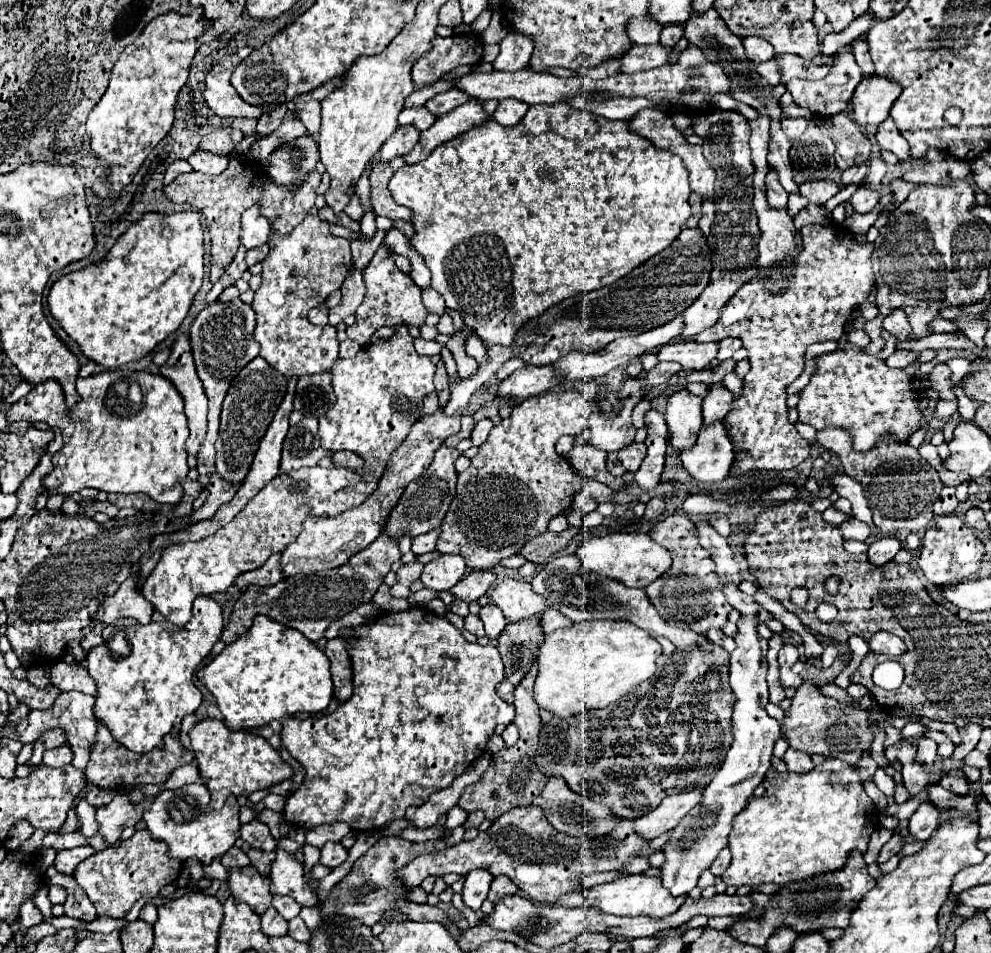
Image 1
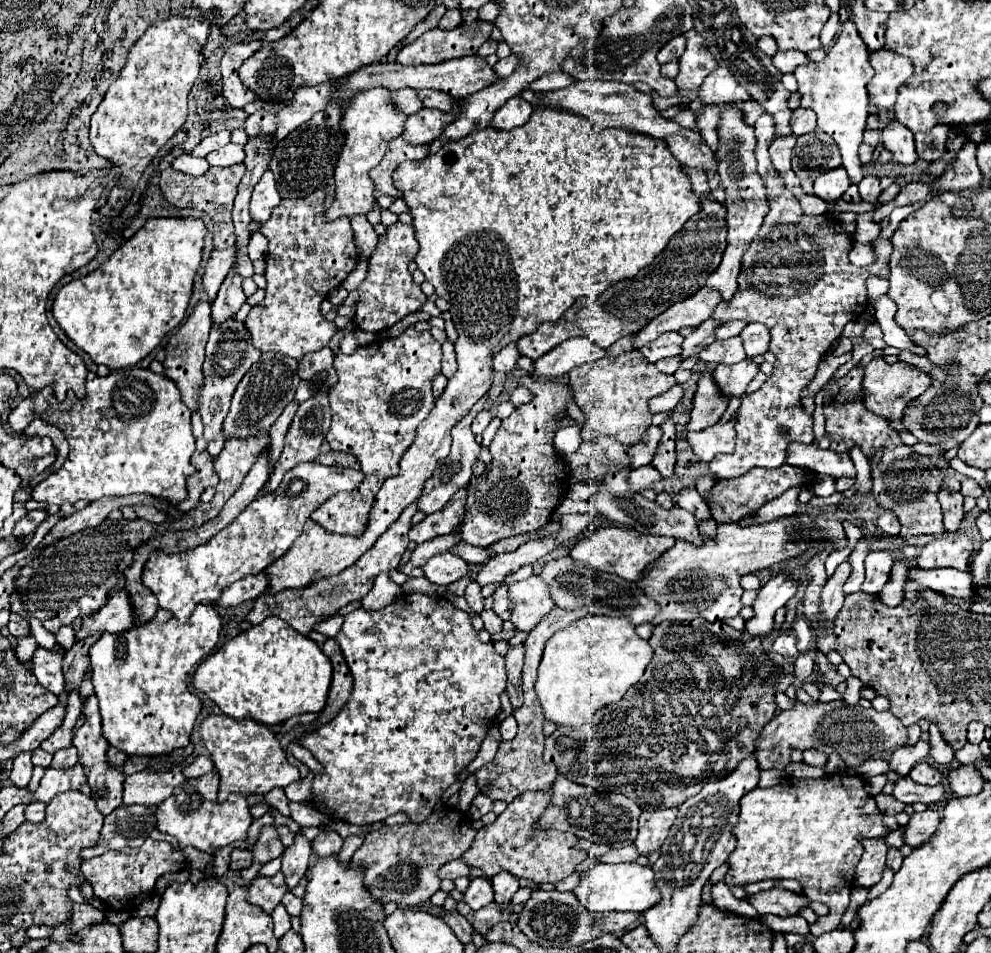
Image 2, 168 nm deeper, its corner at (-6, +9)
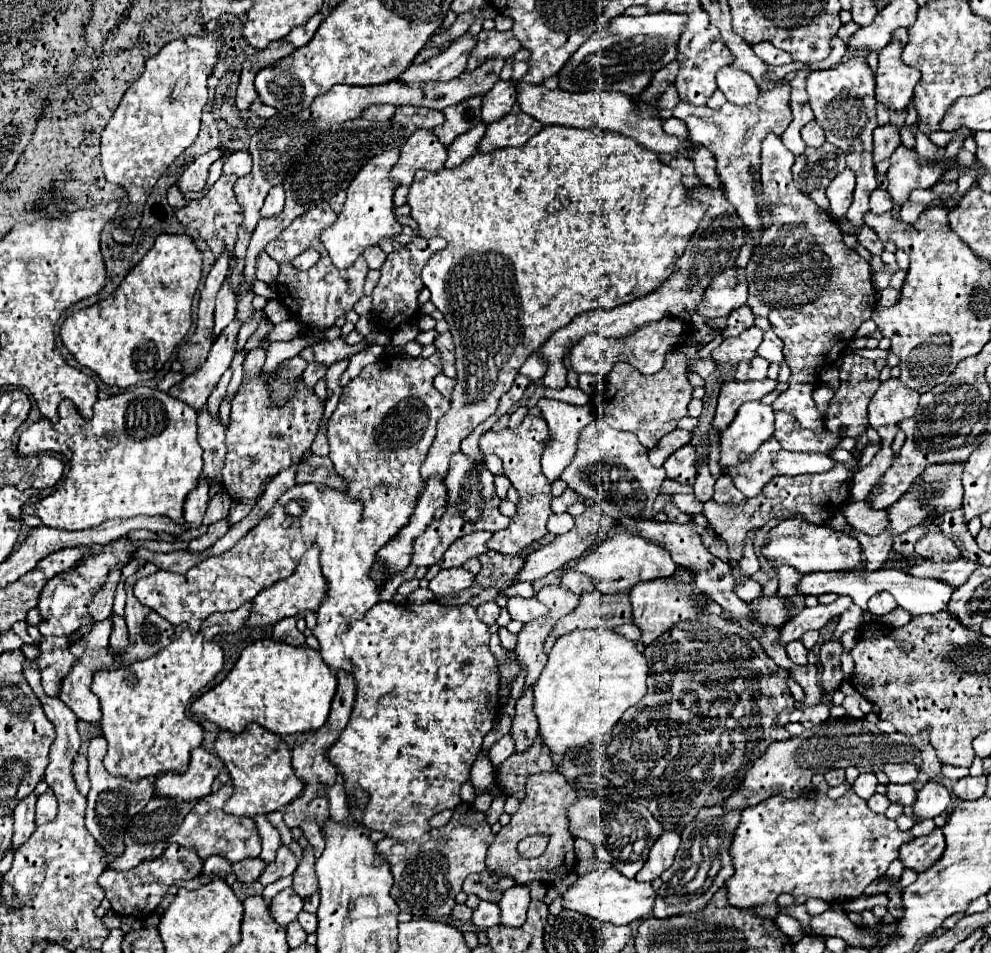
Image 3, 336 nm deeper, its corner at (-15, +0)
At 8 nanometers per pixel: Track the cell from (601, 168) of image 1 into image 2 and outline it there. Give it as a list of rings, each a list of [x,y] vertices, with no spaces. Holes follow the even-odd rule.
[[[537,108],[529,122],[525,126],[519,126],[519,128],[513,128],[509,132],[505,130],[495,130],[491,126],[483,128],[483,130],[477,130],[477,132],[471,132],[467,134],[467,138],[461,138],[457,142],[451,142],[451,144],[445,144],[437,154],[431,154],[427,156],[425,160],[415,160],[415,162],[403,162],[399,166],[399,170],[393,174],[393,182],[395,182],[395,188],[403,194],[403,200],[405,204],[409,206],[409,214],[413,216],[413,228],[415,228],[415,234],[417,234],[417,242],[419,242],[419,252],[415,256],[415,264],[417,268],[425,274],[425,280],[429,284],[433,284],[435,288],[435,294],[443,300],[449,302],[449,312],[451,312],[451,318],[455,322],[455,330],[459,334],[457,342],[455,342],[455,356],[457,356],[457,372],[453,374],[453,378],[449,380],[447,388],[443,390],[443,394],[437,398],[437,404],[435,408],[431,410],[431,414],[419,424],[419,430],[417,430],[417,438],[415,442],[411,444],[411,448],[403,454],[401,458],[401,472],[399,476],[395,478],[387,478],[389,482],[385,482],[381,486],[381,490],[377,492],[377,498],[375,498],[375,504],[373,504],[373,510],[371,510],[371,516],[369,516],[369,524],[367,524],[367,530],[363,532],[361,538],[353,538],[353,536],[337,536],[337,534],[329,534],[325,532],[319,524],[315,524],[313,520],[307,520],[305,522],[305,530],[303,534],[293,542],[293,546],[289,548],[289,552],[279,558],[279,562],[275,562],[275,566],[269,566],[265,570],[267,578],[269,578],[269,584],[267,584],[267,594],[279,594],[281,590],[289,590],[289,588],[307,588],[309,584],[313,584],[315,580],[319,578],[327,578],[327,576],[335,576],[339,574],[341,570],[345,570],[347,566],[351,566],[363,552],[369,550],[369,546],[389,528],[391,522],[395,522],[401,514],[401,510],[405,506],[409,506],[411,502],[415,502],[419,498],[419,494],[423,492],[425,488],[425,482],[427,478],[433,476],[433,470],[437,466],[439,460],[443,460],[449,450],[451,450],[451,428],[473,408],[473,404],[491,388],[493,384],[493,358],[495,354],[499,354],[507,344],[511,342],[517,342],[519,338],[523,336],[529,336],[537,330],[539,324],[543,322],[555,322],[573,302],[575,298],[599,298],[611,284],[619,282],[619,280],[625,280],[625,278],[633,278],[641,268],[649,266],[667,246],[667,242],[671,240],[673,234],[677,234],[683,224],[699,212],[699,198],[693,194],[691,190],[691,182],[687,178],[687,174],[679,168],[679,162],[673,158],[673,154],[667,150],[665,142],[663,140],[655,140],[655,138],[647,138],[645,134],[631,134],[627,130],[610,130],[607,128],[601,131],[599,134],[593,132],[593,126],[587,122],[587,118],[579,118],[575,114],[563,114],[563,110],[551,110],[551,108]]]

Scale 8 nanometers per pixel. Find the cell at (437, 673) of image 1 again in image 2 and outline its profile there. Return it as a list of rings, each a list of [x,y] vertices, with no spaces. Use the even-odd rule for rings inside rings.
[[[403,594],[395,602],[391,602],[389,606],[385,606],[381,610],[357,608],[345,616],[343,628],[339,630],[335,640],[347,660],[351,674],[353,674],[353,692],[347,700],[349,716],[343,716],[343,710],[341,710],[331,722],[323,724],[321,728],[313,730],[303,740],[299,740],[301,746],[307,748],[323,766],[323,774],[317,774],[313,778],[313,802],[315,802],[313,806],[319,812],[327,814],[329,818],[343,820],[349,824],[359,824],[359,826],[371,824],[371,822],[381,822],[383,818],[397,814],[397,812],[405,812],[409,816],[409,822],[421,824],[433,812],[441,794],[455,782],[455,776],[475,758],[475,752],[479,750],[479,746],[487,734],[487,728],[493,724],[493,720],[501,708],[499,696],[505,690],[505,658],[495,652],[493,644],[483,644],[479,640],[477,632],[471,626],[471,616],[467,612],[455,608],[453,602],[449,602],[443,596],[427,596],[427,594]]]

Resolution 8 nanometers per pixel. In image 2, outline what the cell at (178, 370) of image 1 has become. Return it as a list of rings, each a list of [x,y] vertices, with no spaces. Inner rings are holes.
[[[199,302],[193,312],[189,314],[189,318],[185,320],[183,326],[179,326],[179,330],[173,334],[173,338],[169,338],[167,346],[165,346],[165,376],[171,378],[177,388],[181,390],[183,402],[191,408],[197,410],[197,394],[199,394],[199,386],[203,386],[203,372],[201,372],[201,364],[205,358],[205,344],[209,338],[209,330],[211,330],[211,304],[209,302]]]

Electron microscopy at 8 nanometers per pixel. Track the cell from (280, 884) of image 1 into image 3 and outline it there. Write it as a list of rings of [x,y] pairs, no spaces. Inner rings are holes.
[[[308,845],[306,849],[304,849],[304,859],[298,863],[298,867],[296,867],[296,871],[294,871],[294,891],[302,897],[302,899],[306,899],[306,897],[310,897],[312,893],[316,893],[318,891],[318,881],[316,881],[316,875],[314,875],[314,853],[312,853],[312,847]]]

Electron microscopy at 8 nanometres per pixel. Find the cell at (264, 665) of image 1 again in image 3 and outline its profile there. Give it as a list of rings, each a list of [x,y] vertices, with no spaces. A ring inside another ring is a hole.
[[[262,639],[262,641],[254,641],[240,653],[236,665],[224,677],[224,681],[212,687],[210,691],[206,691],[204,695],[200,695],[192,703],[192,711],[206,715],[218,727],[232,733],[240,733],[248,723],[258,723],[276,735],[308,733],[320,729],[326,723],[334,693],[336,693],[336,675],[322,661],[318,651],[310,649],[308,645],[294,647],[280,639]]]

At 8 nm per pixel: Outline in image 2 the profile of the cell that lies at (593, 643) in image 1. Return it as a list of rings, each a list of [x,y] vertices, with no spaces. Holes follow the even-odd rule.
[[[583,616],[571,626],[555,632],[543,650],[535,692],[545,720],[557,726],[581,726],[599,708],[619,702],[639,682],[653,650],[647,640],[635,634],[627,618]]]

